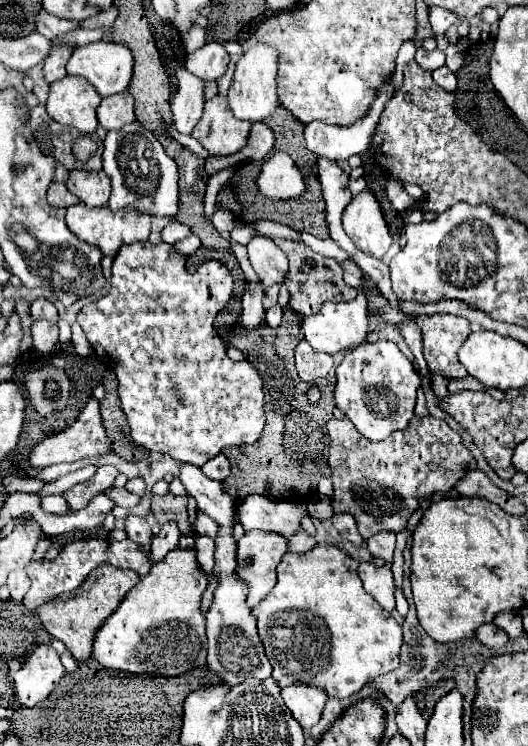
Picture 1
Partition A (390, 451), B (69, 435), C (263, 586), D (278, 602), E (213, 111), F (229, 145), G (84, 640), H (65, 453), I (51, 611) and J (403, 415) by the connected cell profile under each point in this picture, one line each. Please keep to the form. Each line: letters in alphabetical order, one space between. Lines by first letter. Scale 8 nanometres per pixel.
A
B H
C
D
E F
G I
J

